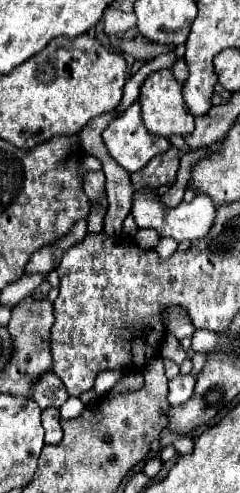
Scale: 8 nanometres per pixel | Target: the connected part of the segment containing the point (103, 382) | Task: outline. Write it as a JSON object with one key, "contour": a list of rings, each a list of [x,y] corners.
{"contour":[[[104,371],[104,373],[100,373],[100,375],[96,377],[96,383],[94,383],[96,395],[102,397],[102,393],[108,393],[108,391],[114,387],[114,383],[116,383],[118,379],[122,379],[122,377],[124,377],[122,371]]]}

